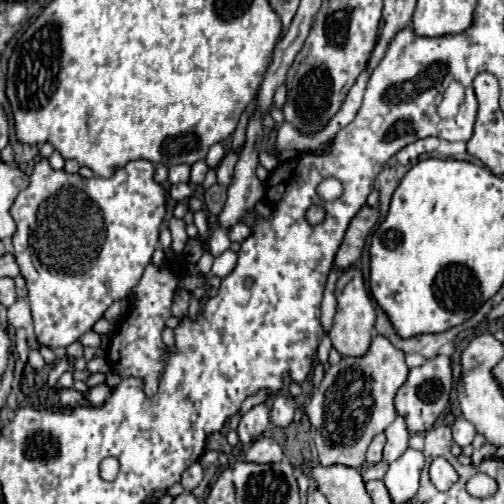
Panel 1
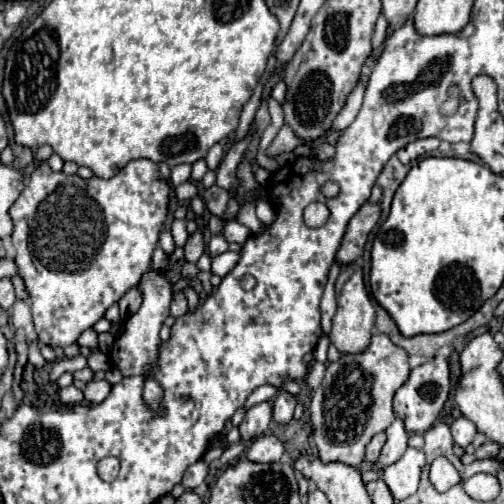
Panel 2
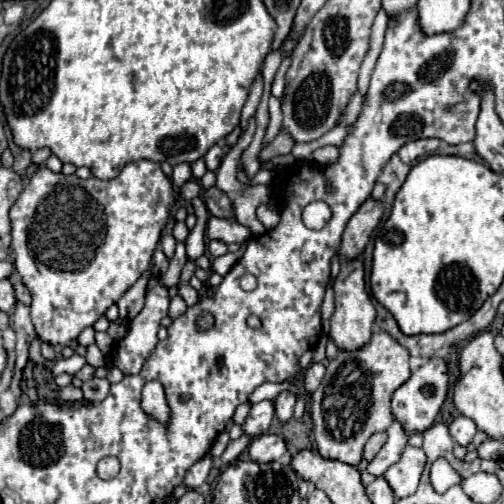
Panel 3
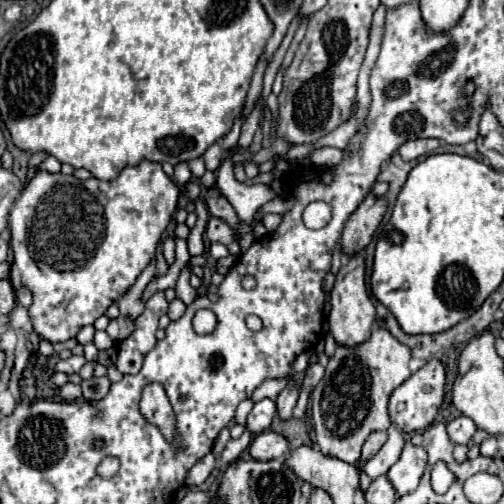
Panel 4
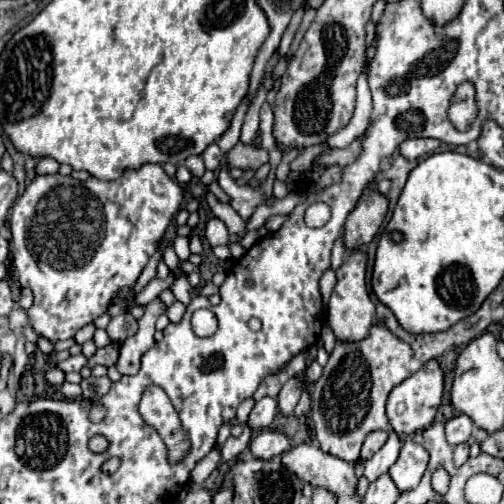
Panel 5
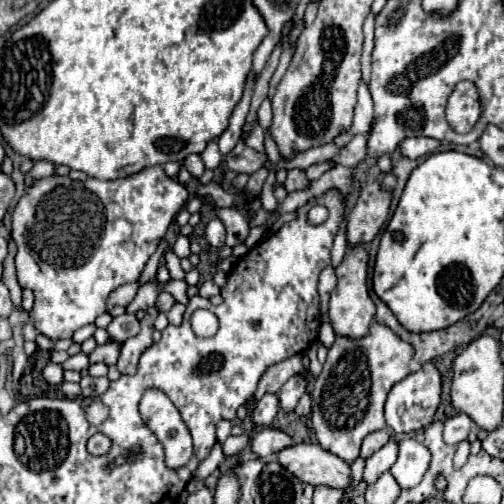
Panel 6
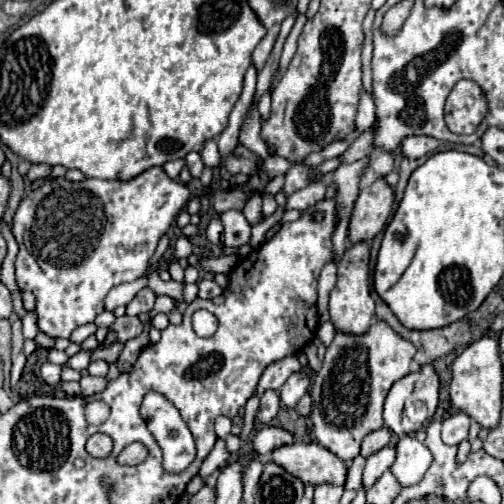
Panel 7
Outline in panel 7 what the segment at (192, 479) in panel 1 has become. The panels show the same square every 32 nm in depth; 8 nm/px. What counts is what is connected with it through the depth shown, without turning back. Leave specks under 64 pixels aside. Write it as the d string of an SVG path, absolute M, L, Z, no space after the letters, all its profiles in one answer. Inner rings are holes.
M216 440L216 444L214 444L214 448L212 448L212 452L206 456L206 460L204 460L204 464L202 464L202 468L200 468L200 476L202 478L206 478L206 476L210 476L212 472L216 472L218 468L222 468L226 462L228 462L228 458L230 458L230 452L226 450L226 440Z

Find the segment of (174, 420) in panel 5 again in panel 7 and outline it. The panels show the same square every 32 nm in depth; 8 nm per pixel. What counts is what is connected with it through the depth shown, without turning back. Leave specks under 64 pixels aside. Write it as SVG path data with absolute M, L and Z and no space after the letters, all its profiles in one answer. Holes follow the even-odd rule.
M148 392L140 414L162 448L164 470L168 474L184 472L196 458L196 444L174 404L156 392Z

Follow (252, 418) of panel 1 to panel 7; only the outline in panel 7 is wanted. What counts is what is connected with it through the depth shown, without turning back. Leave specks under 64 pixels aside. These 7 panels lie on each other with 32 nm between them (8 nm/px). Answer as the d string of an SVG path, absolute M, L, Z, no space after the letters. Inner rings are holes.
M266 390L260 398L260 410L256 414L256 420L260 424L268 424L280 410L280 396L276 390Z

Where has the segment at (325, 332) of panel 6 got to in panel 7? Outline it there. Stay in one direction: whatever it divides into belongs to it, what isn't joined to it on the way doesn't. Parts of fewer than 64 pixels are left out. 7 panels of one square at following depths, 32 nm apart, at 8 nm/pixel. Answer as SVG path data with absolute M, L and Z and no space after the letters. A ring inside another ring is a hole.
M320 322L320 324L318 324L316 338L318 338L322 344L326 344L326 346L328 346L328 344L332 342L334 334L336 334L336 328L334 328L334 324L332 324L332 322Z

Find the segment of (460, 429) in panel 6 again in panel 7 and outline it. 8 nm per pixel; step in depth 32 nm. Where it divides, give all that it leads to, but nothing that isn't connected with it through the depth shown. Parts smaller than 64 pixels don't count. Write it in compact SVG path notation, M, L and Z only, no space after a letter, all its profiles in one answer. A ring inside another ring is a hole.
M458 412L442 422L442 440L444 444L460 444L464 438L468 438L470 428L470 416L464 412Z

